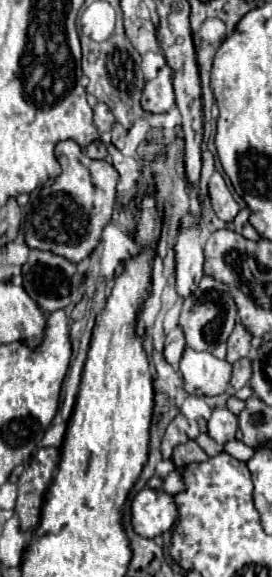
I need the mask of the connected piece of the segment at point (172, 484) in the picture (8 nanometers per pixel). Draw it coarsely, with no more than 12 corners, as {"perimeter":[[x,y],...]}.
{"perimeter":[[184,467],[164,479],[162,491],[178,495],[186,489]]}

